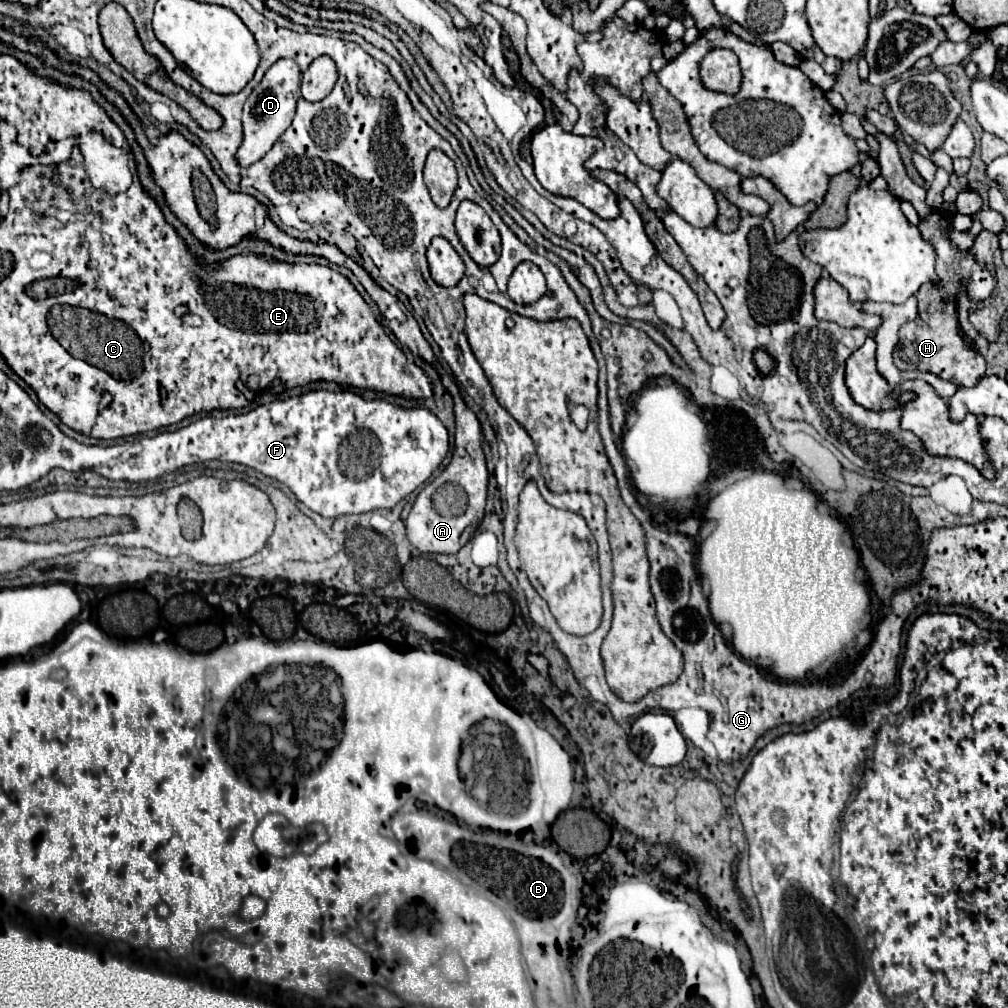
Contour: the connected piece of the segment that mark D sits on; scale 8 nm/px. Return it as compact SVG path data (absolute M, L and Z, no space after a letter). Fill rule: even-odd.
M280 58L274 62L268 72L264 74L262 82L252 90L248 100L244 102L244 114L242 114L242 126L244 126L244 140L240 148L236 150L236 162L242 168L252 166L258 162L272 146L274 142L286 132L286 128L292 124L296 102L298 102L298 88L300 88L300 68L290 58Z

